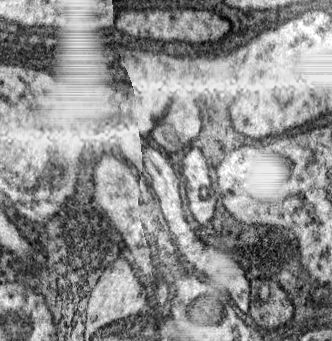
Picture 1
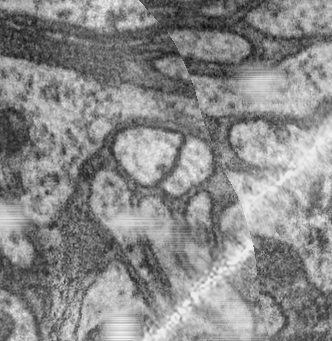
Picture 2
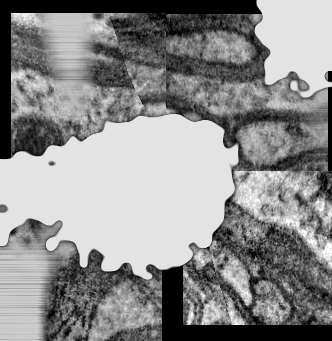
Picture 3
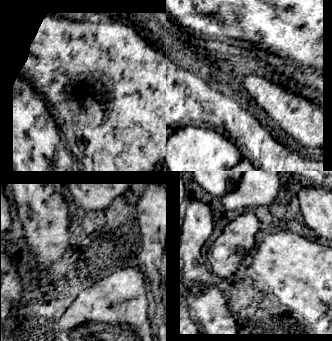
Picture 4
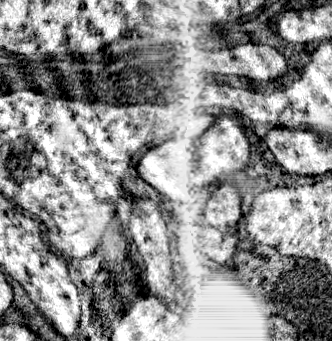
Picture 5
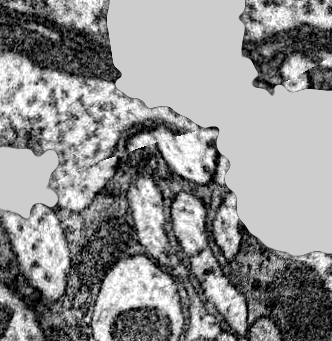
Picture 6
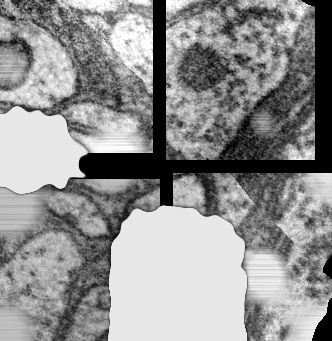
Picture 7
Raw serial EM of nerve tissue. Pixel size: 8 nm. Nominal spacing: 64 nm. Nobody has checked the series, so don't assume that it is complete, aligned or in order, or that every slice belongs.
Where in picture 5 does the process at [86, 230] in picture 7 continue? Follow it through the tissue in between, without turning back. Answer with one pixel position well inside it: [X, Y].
[217, 231]

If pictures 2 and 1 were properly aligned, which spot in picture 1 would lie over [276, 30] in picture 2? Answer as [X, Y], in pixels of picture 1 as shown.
[260, 4]

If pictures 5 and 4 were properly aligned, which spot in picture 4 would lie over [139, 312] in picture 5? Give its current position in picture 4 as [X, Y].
[124, 282]

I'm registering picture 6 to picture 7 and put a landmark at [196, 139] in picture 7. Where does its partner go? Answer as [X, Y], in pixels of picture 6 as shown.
[113, 110]

